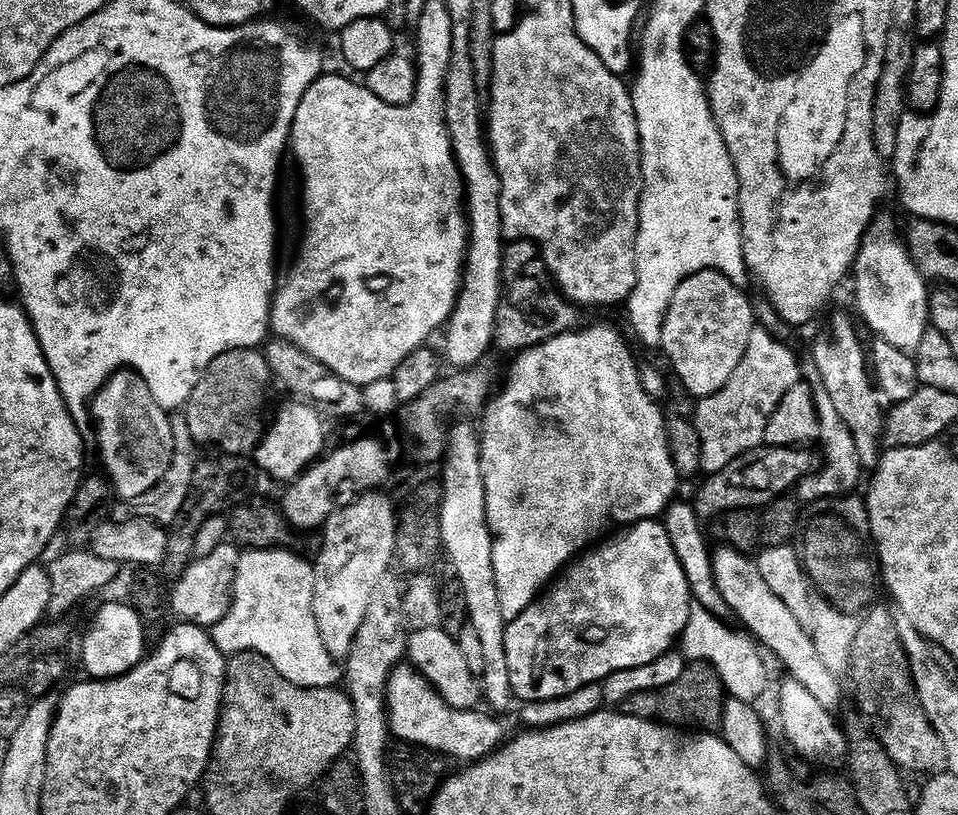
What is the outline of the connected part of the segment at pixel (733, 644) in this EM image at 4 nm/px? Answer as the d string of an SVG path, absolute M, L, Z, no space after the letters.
M693 607L684 627L684 635L678 641L679 647L689 661L711 664L712 669L720 676L725 693L731 699L756 702L768 684L768 672L764 669L763 658L760 657L761 649L751 635L727 628L716 616L717 613L710 609Z

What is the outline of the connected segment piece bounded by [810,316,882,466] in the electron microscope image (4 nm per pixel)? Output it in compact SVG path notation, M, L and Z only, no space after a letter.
M836 316L832 320L832 344L816 344L812 348L810 360L821 372L822 382L837 407L842 421L852 432L857 444L861 465L872 466L882 455L882 408L881 397L874 387L869 365L866 363L866 348L856 337L856 328L848 316Z

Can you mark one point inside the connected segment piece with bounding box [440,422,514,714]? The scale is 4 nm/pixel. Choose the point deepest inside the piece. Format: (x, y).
(467, 540)

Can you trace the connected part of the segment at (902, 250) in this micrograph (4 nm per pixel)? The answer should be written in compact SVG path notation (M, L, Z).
M877 215L869 223L867 231L860 242L860 249L854 261L854 276L856 272L856 308L860 316L876 331L879 339L885 340L890 345L897 347L905 353L915 353L922 342L922 334L930 326L928 314L928 301L930 288L923 276L920 275L912 255L908 253L905 241L896 233L896 224L888 216Z

